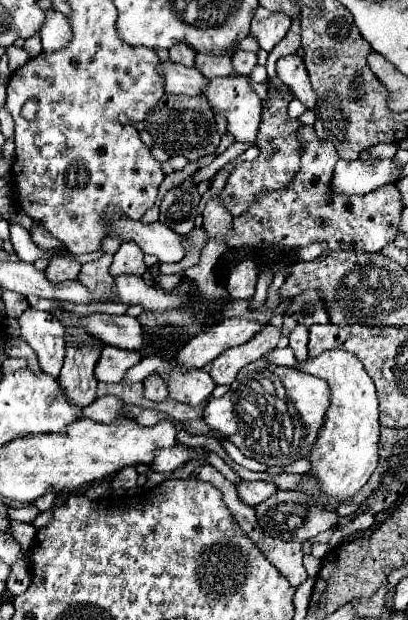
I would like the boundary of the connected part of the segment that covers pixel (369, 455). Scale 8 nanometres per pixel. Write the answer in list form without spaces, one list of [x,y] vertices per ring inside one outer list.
[[[329,349],[305,363],[299,363],[305,373],[311,373],[327,381],[331,391],[331,403],[325,413],[325,421],[317,433],[317,441],[309,451],[311,461],[309,477],[317,479],[319,491],[331,503],[349,501],[369,479],[377,467],[377,441],[379,441],[379,409],[375,385],[367,377],[361,361],[345,349]]]

